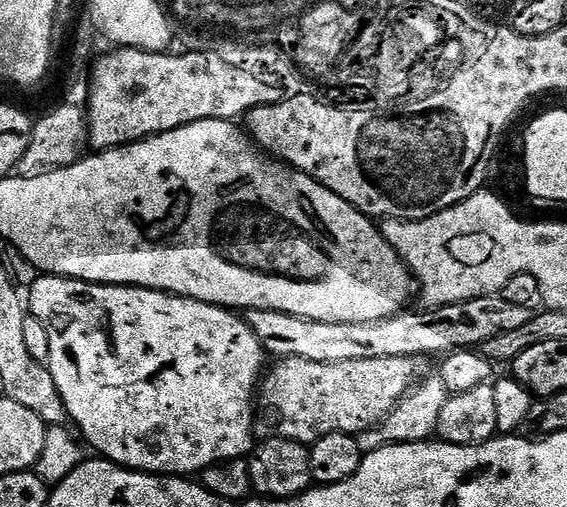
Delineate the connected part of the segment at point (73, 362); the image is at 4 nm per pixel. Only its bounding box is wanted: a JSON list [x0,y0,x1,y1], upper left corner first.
[25,274,265,478]

